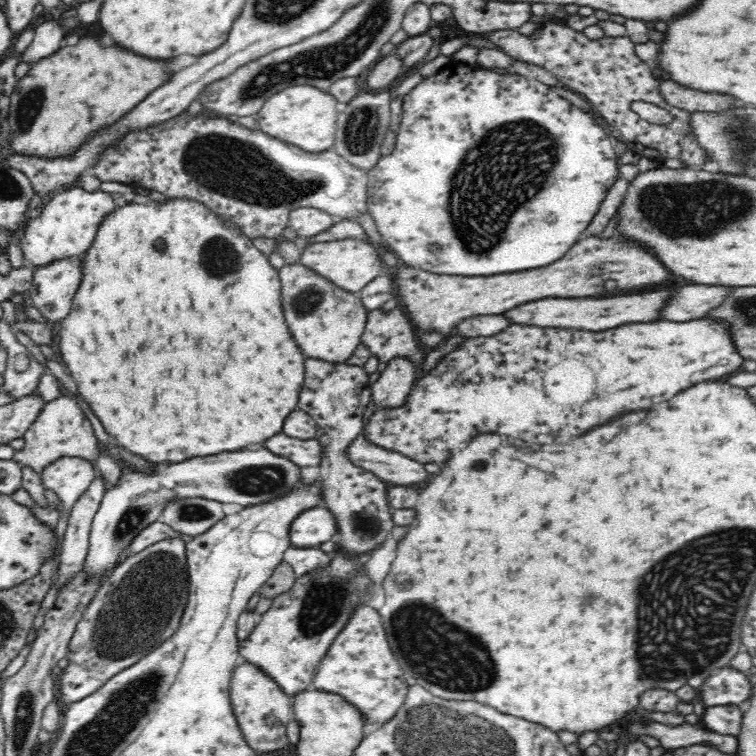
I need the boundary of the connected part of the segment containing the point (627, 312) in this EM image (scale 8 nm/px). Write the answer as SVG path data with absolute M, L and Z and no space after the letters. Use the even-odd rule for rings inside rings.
M654 288L640 294L622 294L610 298L544 298L538 302L526 302L514 310L508 310L504 316L512 324L524 326L546 326L546 328L576 328L576 330L608 330L620 324L630 322L654 322L658 312L668 300L672 288Z

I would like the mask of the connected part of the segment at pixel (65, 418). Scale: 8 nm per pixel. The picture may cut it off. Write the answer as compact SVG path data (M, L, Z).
M67 396L45 404L36 420L22 437L25 444L14 454L12 460L24 468L30 468L39 475L60 458L81 457L96 462L102 452L90 419L84 414L78 403Z

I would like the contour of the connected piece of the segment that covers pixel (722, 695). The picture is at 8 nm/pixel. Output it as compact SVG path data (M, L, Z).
M731 667L721 668L701 686L706 707L740 705L745 707L751 697L754 677Z

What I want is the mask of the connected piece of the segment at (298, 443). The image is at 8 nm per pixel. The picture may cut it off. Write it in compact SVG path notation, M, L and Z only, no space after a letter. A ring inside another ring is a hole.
M282 432L270 438L268 442L264 442L264 446L260 447L270 449L273 454L286 458L299 467L318 466L323 456L322 447L316 438L302 440L286 436Z

